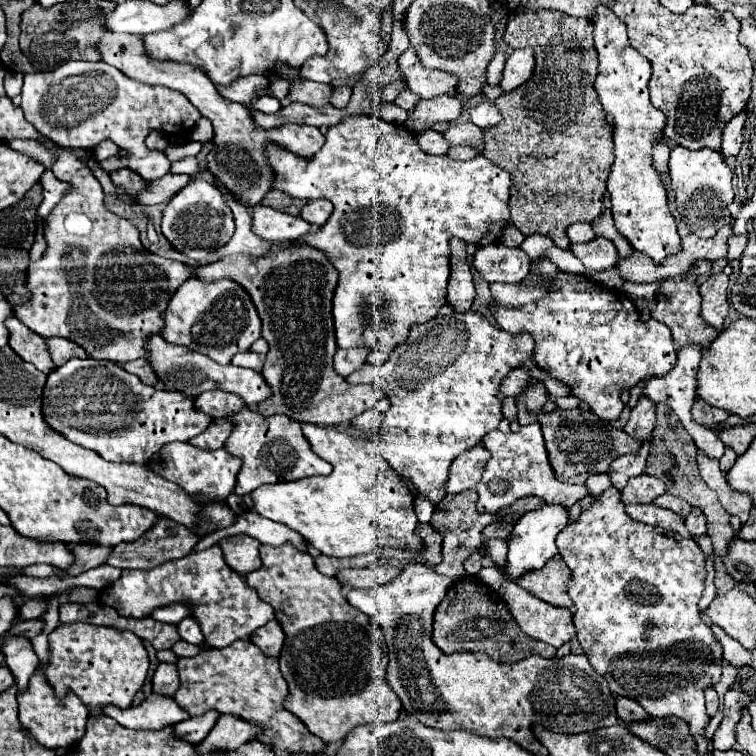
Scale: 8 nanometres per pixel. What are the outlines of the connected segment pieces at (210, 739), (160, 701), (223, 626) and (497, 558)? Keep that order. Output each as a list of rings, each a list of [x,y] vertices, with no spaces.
[[[233,714],[219,716],[217,724],[209,732],[209,736],[199,744],[199,750],[233,750],[245,742],[255,740],[261,728],[253,722],[245,722]]]
[[[153,692],[137,708],[121,710],[115,706],[107,706],[103,713],[117,720],[121,726],[135,730],[161,730],[189,718],[189,714],[181,710],[173,698]]]
[[[217,544],[203,552],[193,552],[185,558],[163,562],[163,566],[155,566],[153,570],[123,570],[121,578],[101,596],[103,604],[113,606],[131,618],[145,618],[157,606],[167,606],[181,600],[191,606],[191,616],[198,621],[204,641],[210,648],[225,648],[239,638],[249,638],[257,628],[275,618],[273,608],[261,602],[257,592],[227,566]]]
[[[485,540],[483,542],[483,550],[485,550],[485,558],[489,558],[497,568],[501,568],[501,562],[505,562],[505,554],[507,554],[507,540]]]

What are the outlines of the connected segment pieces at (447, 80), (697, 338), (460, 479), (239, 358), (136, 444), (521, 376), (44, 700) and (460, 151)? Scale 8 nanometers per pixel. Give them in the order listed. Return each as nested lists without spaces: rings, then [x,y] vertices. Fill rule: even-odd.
[[[413,48],[405,50],[397,60],[399,74],[405,78],[411,92],[421,98],[433,98],[437,94],[455,94],[457,78],[439,70],[427,70],[421,66]]]
[[[697,260],[693,264],[693,276],[689,280],[683,280],[681,276],[675,276],[675,278],[669,278],[665,280],[659,290],[657,290],[657,306],[655,310],[651,312],[651,316],[659,322],[663,322],[671,334],[673,334],[673,340],[677,346],[689,346],[689,344],[695,344],[695,346],[709,346],[709,342],[713,342],[717,338],[717,330],[709,328],[701,318],[699,318],[699,310],[701,310],[701,296],[699,296],[699,288],[695,286],[695,278],[699,274],[705,274],[709,272],[711,268],[711,262],[709,260]]]
[[[481,444],[457,456],[449,468],[449,480],[445,482],[447,494],[459,494],[463,490],[475,488],[475,484],[481,480],[483,466],[489,460],[489,456],[491,454]]]
[[[241,352],[241,354],[235,354],[233,356],[233,366],[241,366],[241,368],[251,368],[251,370],[257,370],[261,372],[261,366],[265,362],[265,356],[263,354],[255,354],[255,352]]]
[[[71,358],[61,368],[55,368],[47,376],[43,408],[47,424],[71,442],[99,452],[109,462],[133,464],[145,464],[169,442],[199,436],[213,420],[195,408],[195,398],[145,386],[135,374],[125,372],[115,362],[93,358]],[[77,404],[97,404],[97,426],[91,414],[79,410]]]
[[[517,368],[501,382],[501,396],[519,396],[531,380],[531,372],[525,368]]]
[[[49,596],[47,602],[49,602],[49,610],[45,612],[45,616],[41,616],[45,620],[45,630],[43,630],[43,634],[39,634],[37,638],[31,640],[41,664],[37,668],[37,674],[33,674],[29,680],[29,690],[25,694],[21,694],[21,698],[17,698],[19,700],[19,722],[25,728],[25,736],[33,738],[37,744],[41,744],[49,750],[57,750],[57,748],[69,750],[69,746],[75,746],[83,738],[89,714],[87,714],[87,708],[83,706],[83,702],[75,694],[67,694],[67,698],[63,702],[59,702],[55,698],[51,686],[45,680],[43,670],[47,664],[47,636],[53,628],[59,626],[59,612],[57,612],[59,596]]]
[[[455,146],[455,148],[449,148],[449,158],[453,158],[453,160],[471,160],[471,158],[475,158],[479,152],[477,150],[473,150],[471,146]]]

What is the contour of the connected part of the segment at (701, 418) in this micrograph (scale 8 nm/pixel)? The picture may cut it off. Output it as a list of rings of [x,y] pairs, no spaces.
[[[699,398],[695,400],[691,412],[693,412],[693,420],[695,420],[697,424],[707,426],[707,428],[717,428],[717,424],[723,422],[723,420],[727,420],[727,416],[729,416],[725,410],[717,410],[715,406],[707,406],[707,404],[701,402]]]

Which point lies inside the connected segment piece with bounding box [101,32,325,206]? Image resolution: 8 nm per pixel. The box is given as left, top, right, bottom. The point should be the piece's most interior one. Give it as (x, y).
(235, 160)

